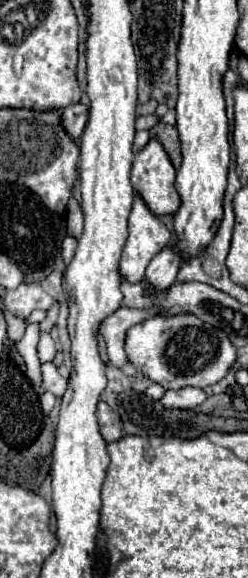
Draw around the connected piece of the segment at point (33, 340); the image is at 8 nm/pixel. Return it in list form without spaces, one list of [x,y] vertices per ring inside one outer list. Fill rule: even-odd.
[[[28,324],[24,338],[22,338],[16,346],[18,346],[20,356],[24,358],[24,362],[26,362],[26,366],[28,366],[26,376],[30,378],[30,382],[34,384],[34,388],[40,392],[40,388],[42,388],[42,382],[40,382],[40,360],[38,360],[38,356],[36,356],[38,336],[40,336],[38,324]]]

